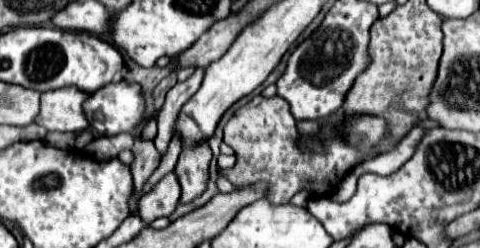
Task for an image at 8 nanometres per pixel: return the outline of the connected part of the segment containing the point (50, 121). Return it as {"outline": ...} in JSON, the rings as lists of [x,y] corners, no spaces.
{"outline":[[[75,86],[41,92],[41,110],[35,118],[35,124],[55,132],[85,130],[89,126],[81,106],[85,98],[89,98],[89,94],[77,90]]]}

